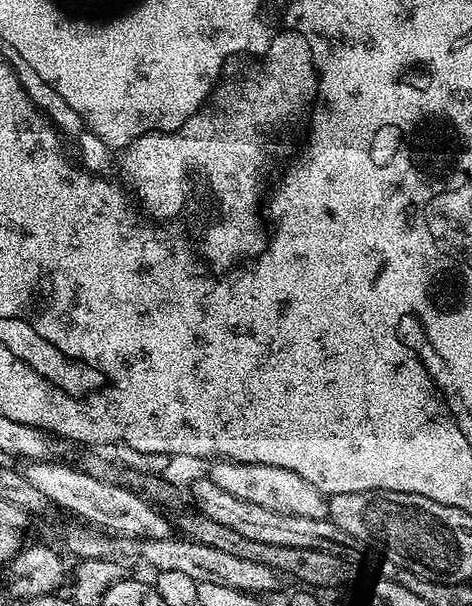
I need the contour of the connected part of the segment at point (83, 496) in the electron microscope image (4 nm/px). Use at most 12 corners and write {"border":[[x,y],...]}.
{"border":[[53,458],[30,460],[28,482],[56,507],[107,534],[174,535],[142,493]]}

